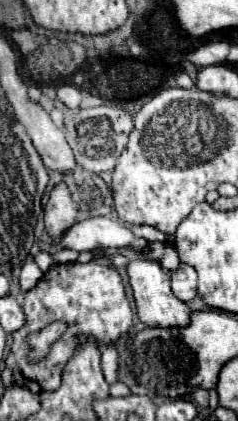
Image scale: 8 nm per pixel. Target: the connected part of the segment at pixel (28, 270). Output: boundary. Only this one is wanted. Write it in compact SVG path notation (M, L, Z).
M27 259L23 263L23 269L21 269L21 277L19 277L19 285L23 291L29 291L31 287L37 285L37 281L41 279L41 269L37 267L37 263L33 259Z

